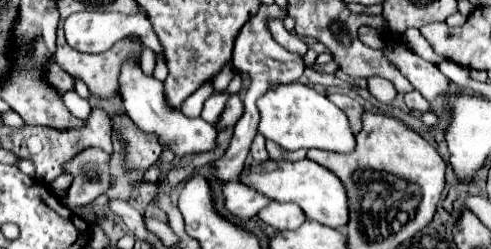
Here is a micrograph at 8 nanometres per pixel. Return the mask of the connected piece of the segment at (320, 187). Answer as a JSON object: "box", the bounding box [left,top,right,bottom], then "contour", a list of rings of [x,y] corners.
{"box":[240,158,348,228],"contour":[[[304,158],[298,162],[274,162],[268,160],[266,164],[252,166],[248,172],[240,176],[240,180],[246,180],[250,188],[258,188],[258,192],[266,192],[270,200],[276,202],[294,202],[298,204],[308,218],[330,226],[340,228],[348,224],[348,198],[346,188],[340,182],[338,176],[334,176],[328,168]]]}

